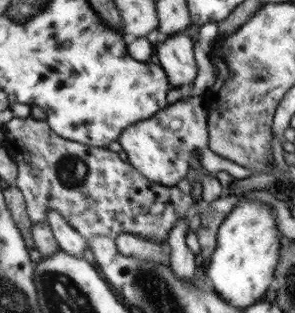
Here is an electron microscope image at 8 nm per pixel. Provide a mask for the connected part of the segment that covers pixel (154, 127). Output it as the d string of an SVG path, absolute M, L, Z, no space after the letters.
M205 94L185 96L182 100L168 103L162 111L155 113L152 117L128 125L118 139L122 149L128 155L127 162L131 163L146 179L154 183L166 187L182 186L188 169L191 168L188 161L191 159L192 151L197 147L201 153L200 163L210 173L226 171L238 180L247 178L240 175L240 169L246 169L246 171L250 171L251 176L253 174L251 168L234 163L230 159L224 159L208 147L208 118L204 97Z

